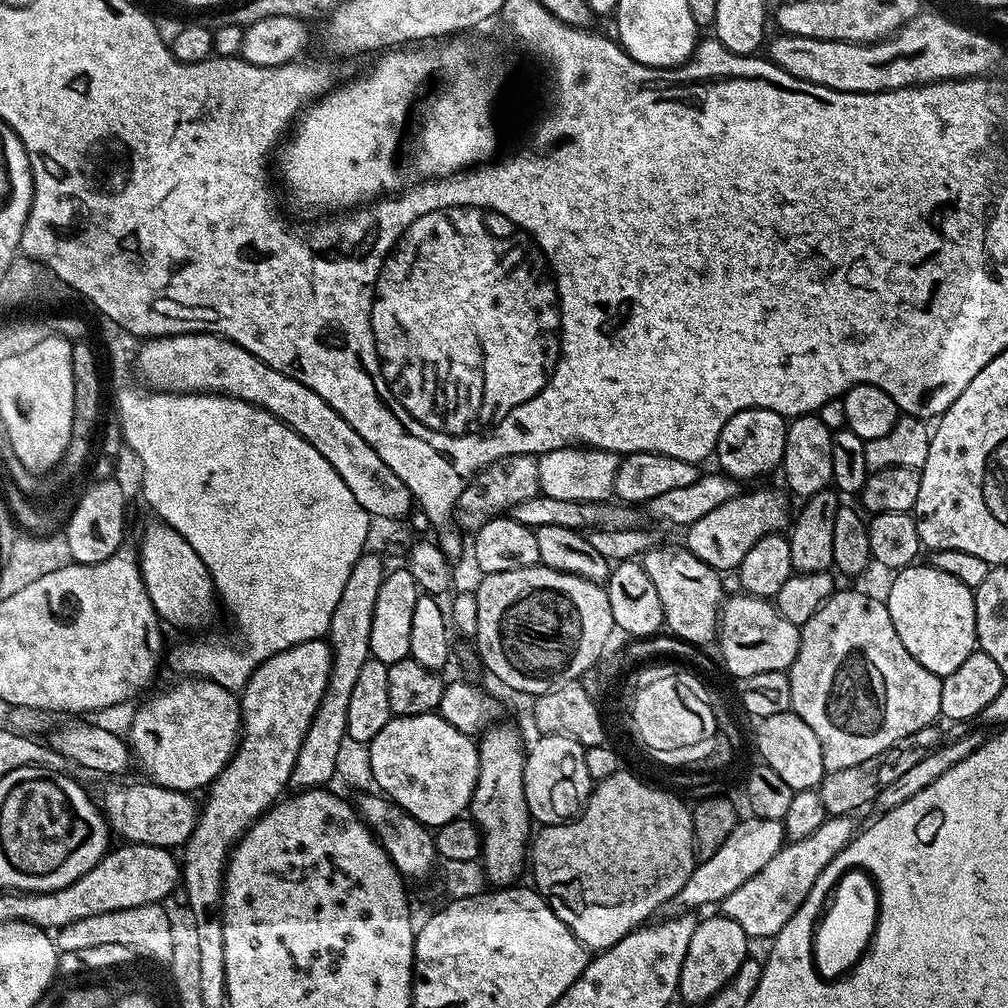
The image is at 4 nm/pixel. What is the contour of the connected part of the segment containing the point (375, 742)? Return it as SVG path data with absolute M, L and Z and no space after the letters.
M436 712L417 716L393 716L378 730L378 734L368 745L370 768L373 770L374 784L392 803L404 812L409 812L418 823L437 830L444 824L463 817L469 811L476 779L480 773L480 749L473 737L454 730Z

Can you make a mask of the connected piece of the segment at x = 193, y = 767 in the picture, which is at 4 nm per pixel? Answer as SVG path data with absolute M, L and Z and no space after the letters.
M184 678L169 692L152 696L136 712L126 739L132 749L135 763L153 784L189 794L207 789L218 774L228 765L240 742L240 701L235 691L218 686L218 682L203 678Z

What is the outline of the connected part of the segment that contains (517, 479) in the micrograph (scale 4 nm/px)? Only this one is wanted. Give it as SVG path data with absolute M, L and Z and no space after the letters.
M510 454L503 456L480 469L475 476L465 483L462 494L456 500L454 509L455 523L475 530L481 528L487 520L497 519L507 513L518 502L526 502L526 498L541 495L538 482L538 459L532 454Z

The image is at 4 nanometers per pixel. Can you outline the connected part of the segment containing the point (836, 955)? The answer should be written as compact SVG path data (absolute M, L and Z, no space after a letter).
M848 864L832 884L828 884L828 892L820 896L820 905L816 907L816 916L812 916L814 939L812 953L808 958L808 968L812 968L812 976L816 976L816 984L844 984L844 980L852 980L856 976L856 968L872 956L872 948L876 948L876 936L880 936L880 920L884 920L884 888L880 888L880 876L868 868L868 864Z

